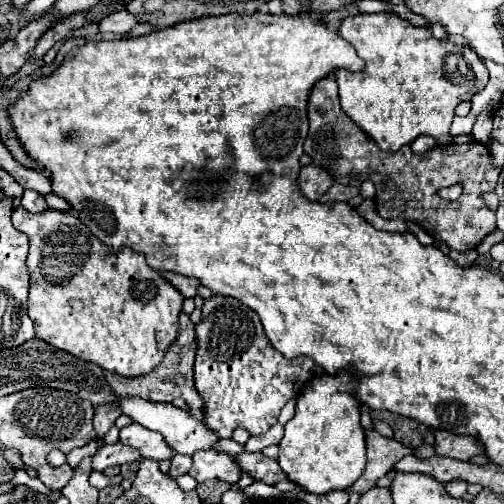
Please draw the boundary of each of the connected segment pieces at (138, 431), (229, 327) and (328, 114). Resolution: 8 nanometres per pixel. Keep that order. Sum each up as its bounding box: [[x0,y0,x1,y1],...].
[[120,423,172,461],[194,295,316,437],[304,77,500,251]]

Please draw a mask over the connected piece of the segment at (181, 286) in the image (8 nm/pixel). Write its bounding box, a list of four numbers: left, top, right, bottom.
[162,273,200,297]

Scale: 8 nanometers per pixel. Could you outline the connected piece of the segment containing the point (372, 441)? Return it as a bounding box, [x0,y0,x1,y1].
[348,429,416,493]

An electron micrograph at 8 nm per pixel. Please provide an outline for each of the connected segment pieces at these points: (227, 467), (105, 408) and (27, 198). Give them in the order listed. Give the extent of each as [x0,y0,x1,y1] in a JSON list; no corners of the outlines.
[[190,451,242,485],[94,403,120,437],[22,191,50,213]]

